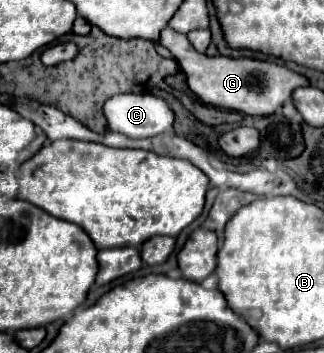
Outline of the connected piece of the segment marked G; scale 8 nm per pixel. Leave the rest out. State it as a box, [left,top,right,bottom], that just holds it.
[158,27,308,115]

